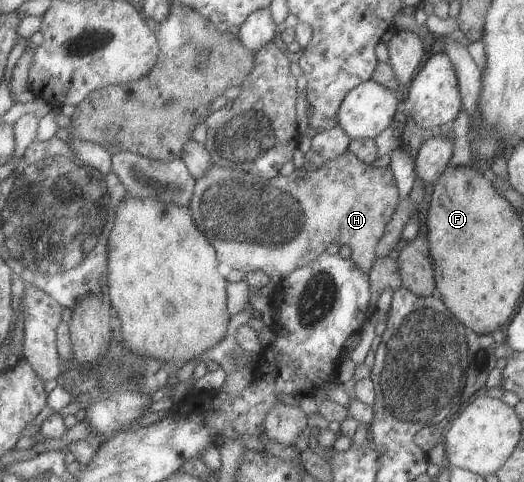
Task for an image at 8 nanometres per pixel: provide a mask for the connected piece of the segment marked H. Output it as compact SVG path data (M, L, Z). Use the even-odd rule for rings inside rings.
M346 150L342 155L326 160L318 170L296 168L288 176L278 174L269 180L211 163L203 176L195 179L188 211L197 228L216 250L218 262L226 263L243 274L260 269L277 286L289 273L324 252L333 241L348 245L351 260L367 274L374 261L378 238L384 233L385 225L390 221L396 206L396 182L390 168L377 168L362 163Z

